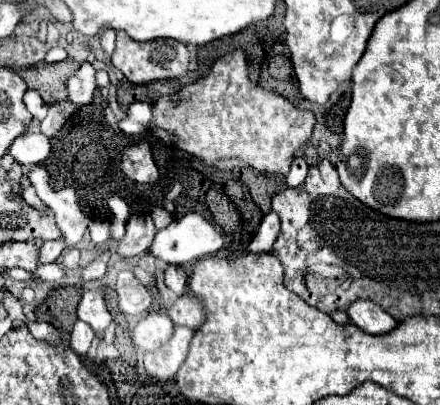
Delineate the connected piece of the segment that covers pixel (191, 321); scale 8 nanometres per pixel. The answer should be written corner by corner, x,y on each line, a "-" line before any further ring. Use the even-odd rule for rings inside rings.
181,295
175,305
167,309
167,315
175,325
185,325
195,331
203,323
203,305
199,305
199,301
195,301
191,295

